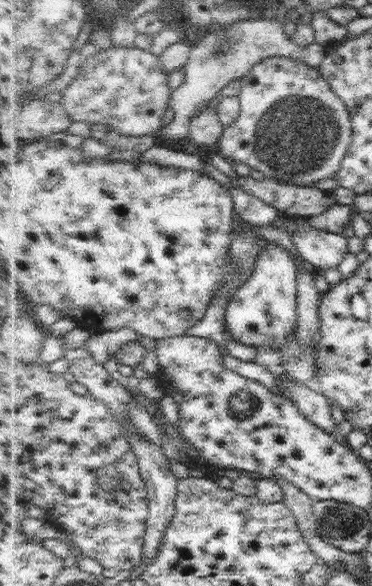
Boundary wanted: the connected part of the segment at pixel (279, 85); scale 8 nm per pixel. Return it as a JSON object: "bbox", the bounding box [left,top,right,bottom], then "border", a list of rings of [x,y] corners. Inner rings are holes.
{"bbox":[219,56,355,186],"border":[[[271,56],[257,63],[242,77],[242,116],[234,125],[226,127],[219,151],[237,163],[247,163],[266,177],[289,184],[313,186],[319,179],[334,178],[343,168],[343,160],[355,139],[354,118],[346,101],[334,90],[322,70],[311,64],[287,56]]]}

